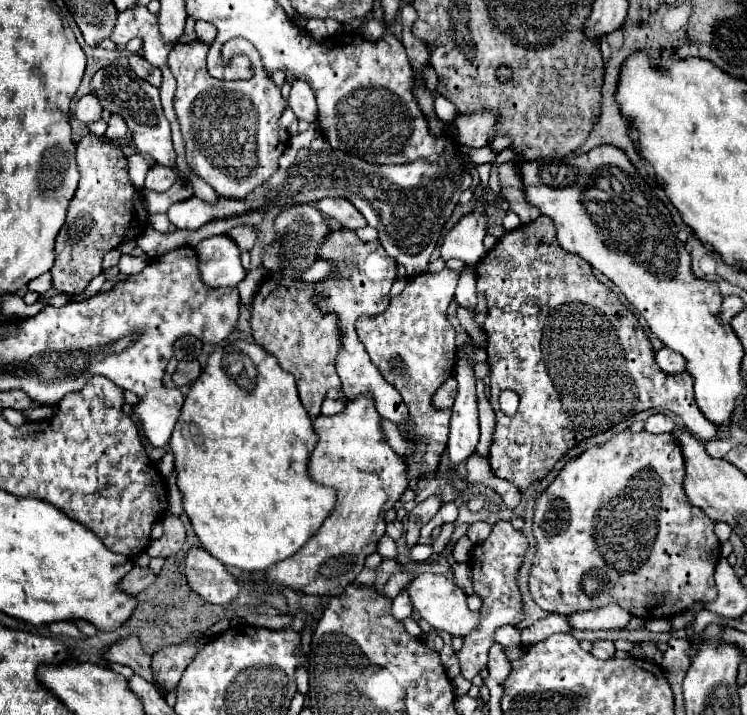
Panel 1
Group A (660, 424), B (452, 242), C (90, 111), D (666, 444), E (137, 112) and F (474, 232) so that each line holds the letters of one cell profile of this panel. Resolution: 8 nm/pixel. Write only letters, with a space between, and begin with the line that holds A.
A
B F
C
D
E

